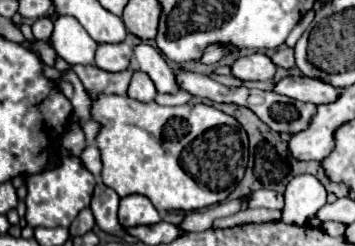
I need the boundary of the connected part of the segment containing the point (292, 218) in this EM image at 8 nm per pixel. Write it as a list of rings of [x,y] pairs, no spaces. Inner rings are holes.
[[[304,174],[288,182],[284,198],[286,206],[282,210],[282,222],[304,226],[306,220],[326,204],[326,190],[318,178]]]

